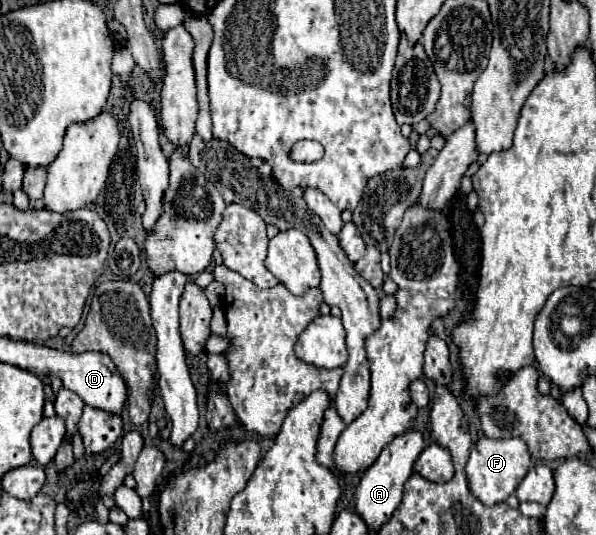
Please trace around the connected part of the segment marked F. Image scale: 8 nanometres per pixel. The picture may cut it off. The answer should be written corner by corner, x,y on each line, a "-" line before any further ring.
481,437
473,445
471,457
467,461
469,489
485,505
501,503
517,489
517,483
521,483
521,479
527,475
529,465
531,465
531,455
529,455
527,443
523,439
519,439
519,437
511,437
511,439

